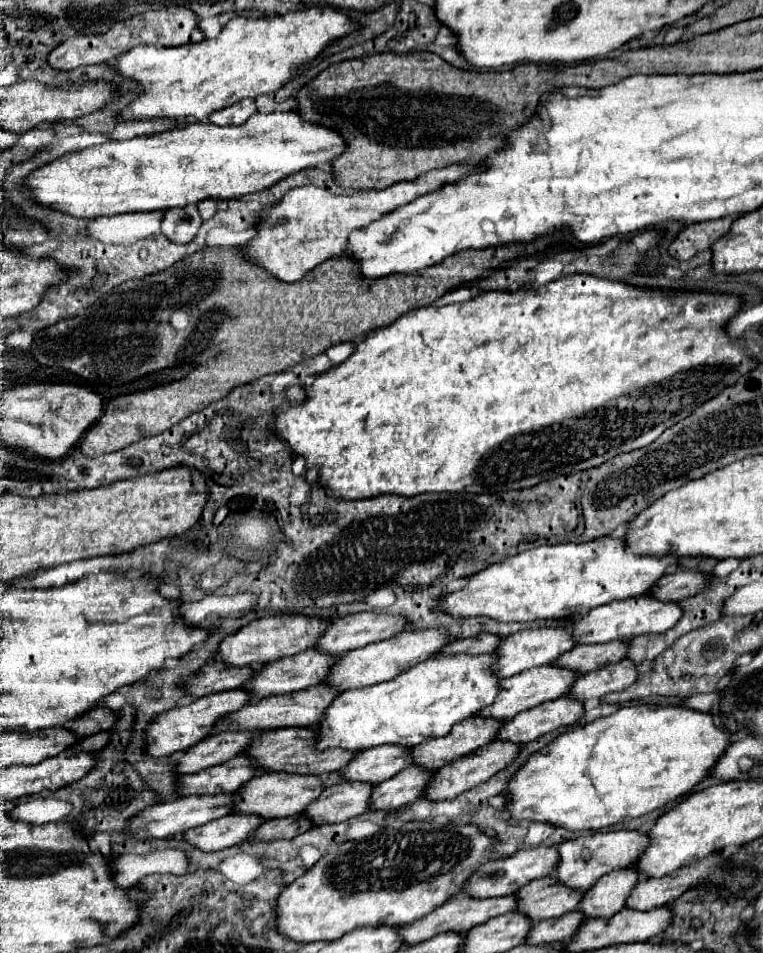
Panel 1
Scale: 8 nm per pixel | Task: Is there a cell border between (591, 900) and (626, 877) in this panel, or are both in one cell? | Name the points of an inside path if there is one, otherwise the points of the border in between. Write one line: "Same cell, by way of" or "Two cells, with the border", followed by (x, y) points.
Same cell, by way of (608, 889)

